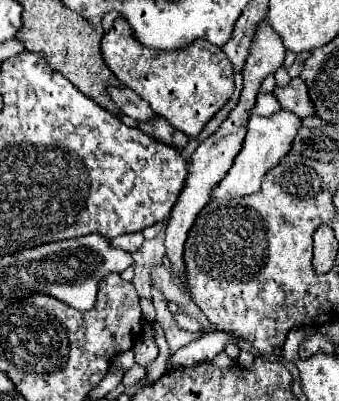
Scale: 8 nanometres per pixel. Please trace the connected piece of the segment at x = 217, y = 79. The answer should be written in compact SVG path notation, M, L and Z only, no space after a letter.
M123 17L115 19L113 27L101 41L107 67L125 87L133 89L141 99L145 99L157 115L165 117L187 137L197 137L205 123L227 103L235 89L233 65L229 65L223 49L209 45L209 41L193 41L193 45L189 45L189 49L181 49L181 53L161 53L157 49L145 49L131 33L133 31Z

